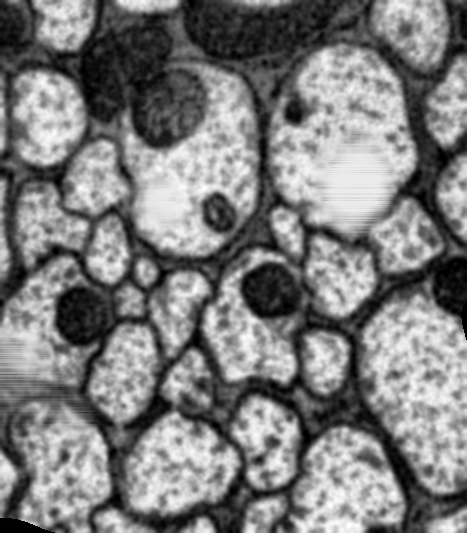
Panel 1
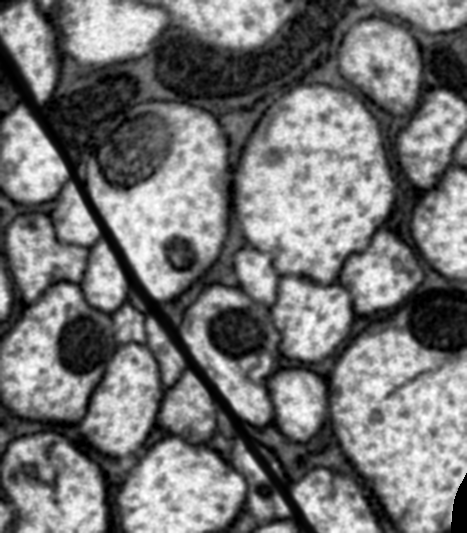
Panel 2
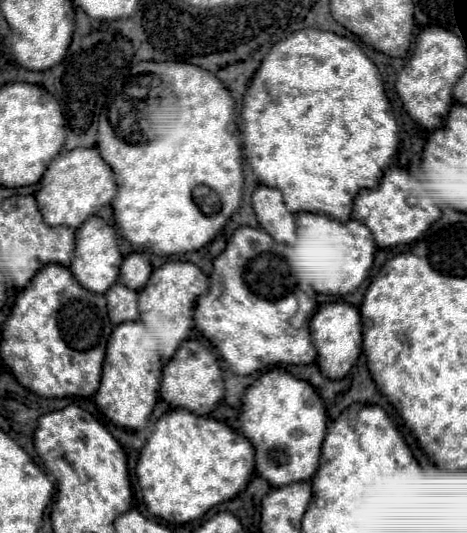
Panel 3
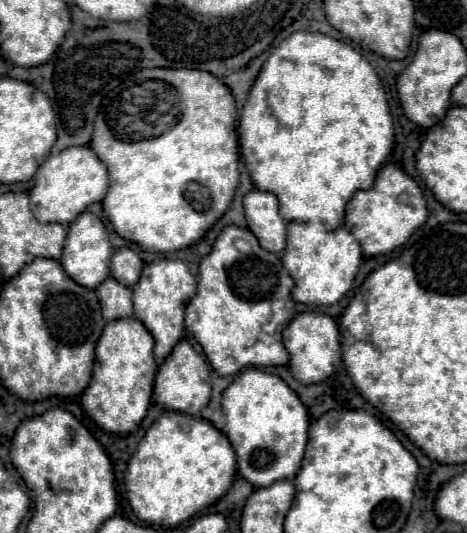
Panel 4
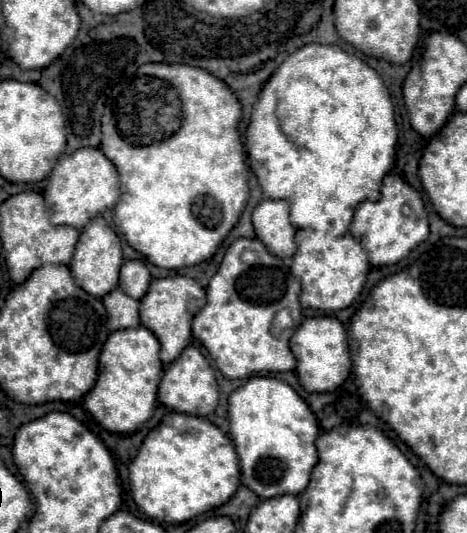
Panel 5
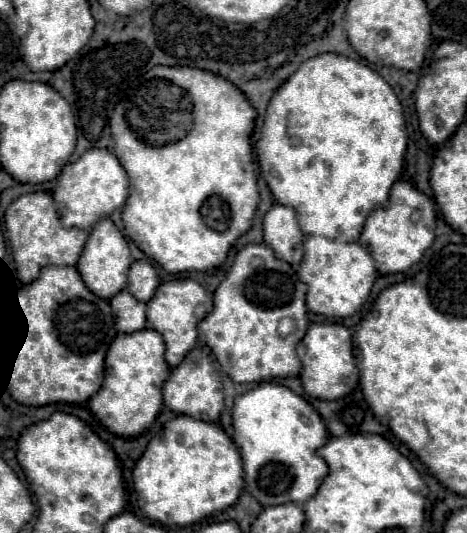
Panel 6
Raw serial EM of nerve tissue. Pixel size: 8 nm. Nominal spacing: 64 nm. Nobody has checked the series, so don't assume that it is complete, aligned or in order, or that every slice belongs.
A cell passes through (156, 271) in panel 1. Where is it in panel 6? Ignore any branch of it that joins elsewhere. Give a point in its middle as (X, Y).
(143, 279)

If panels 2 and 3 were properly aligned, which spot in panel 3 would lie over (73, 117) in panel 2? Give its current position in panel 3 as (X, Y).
(86, 76)

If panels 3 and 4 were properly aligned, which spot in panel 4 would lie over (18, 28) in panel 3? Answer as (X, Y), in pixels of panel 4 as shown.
(7, 24)

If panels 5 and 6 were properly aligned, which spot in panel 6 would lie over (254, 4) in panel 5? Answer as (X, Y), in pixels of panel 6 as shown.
(268, 11)

